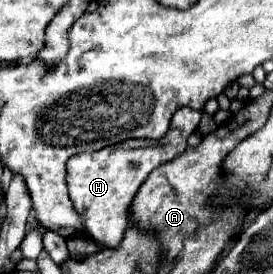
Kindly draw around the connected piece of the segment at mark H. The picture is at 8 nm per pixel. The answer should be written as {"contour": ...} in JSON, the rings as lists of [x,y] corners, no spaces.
{"contour":[[[179,108],[179,112],[175,112],[173,120],[171,120],[169,132],[161,138],[161,140],[152,139],[129,139],[118,143],[117,145],[105,147],[94,152],[80,152],[71,156],[67,160],[67,188],[69,188],[69,198],[75,206],[75,210],[81,214],[83,218],[83,232],[89,234],[93,238],[93,242],[105,246],[105,248],[115,248],[119,246],[123,232],[129,226],[129,212],[127,206],[131,204],[133,196],[137,194],[137,190],[141,188],[141,184],[147,180],[147,176],[165,162],[171,162],[173,158],[177,158],[179,154],[185,152],[187,148],[187,138],[191,132],[197,130],[201,120],[201,112],[193,110],[193,108]]]}

